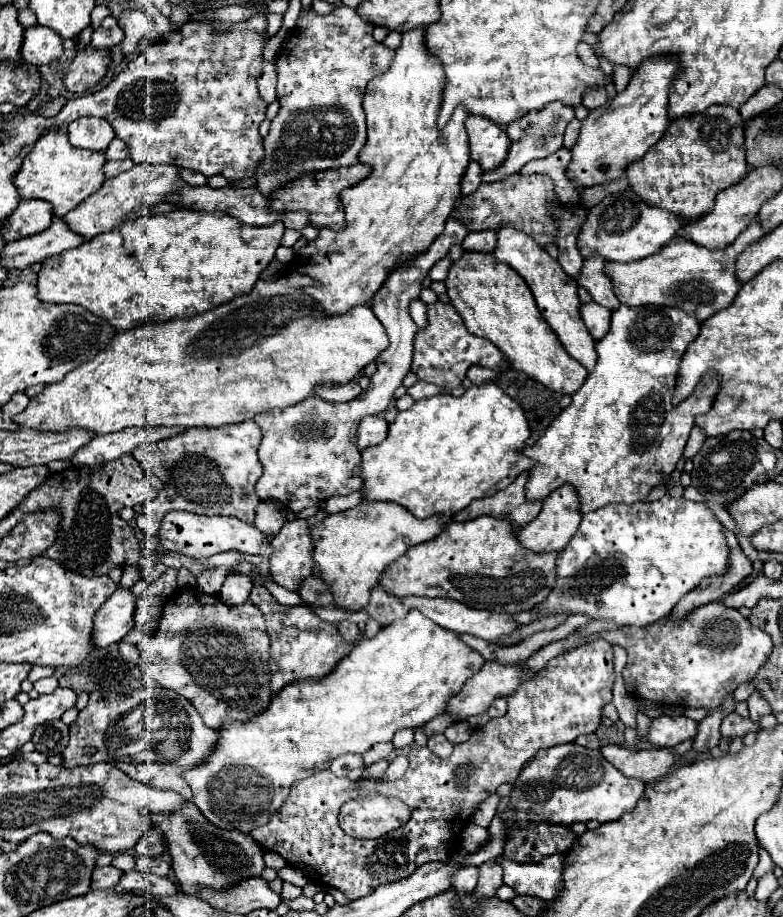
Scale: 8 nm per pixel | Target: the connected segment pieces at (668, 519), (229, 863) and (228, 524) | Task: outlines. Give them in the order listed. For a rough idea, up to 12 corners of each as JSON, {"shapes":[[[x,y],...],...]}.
{"shapes":[[[703,503],[583,515],[543,615],[651,625],[729,547]],[[191,801],[149,815],[187,895],[265,869],[251,835],[215,827]],[[169,511],[167,551],[193,559],[223,551],[273,555],[257,527],[235,517]]]}

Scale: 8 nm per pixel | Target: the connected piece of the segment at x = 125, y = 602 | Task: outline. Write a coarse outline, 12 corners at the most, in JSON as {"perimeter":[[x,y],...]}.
{"perimeter":[[117,589],[97,611],[93,647],[119,643],[133,627],[135,597]]}

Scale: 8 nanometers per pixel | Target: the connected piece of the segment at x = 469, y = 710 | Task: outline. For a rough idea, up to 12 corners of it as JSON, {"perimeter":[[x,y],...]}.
{"perimeter":[[489,661],[453,699],[447,715],[467,721],[521,683],[523,665]]}

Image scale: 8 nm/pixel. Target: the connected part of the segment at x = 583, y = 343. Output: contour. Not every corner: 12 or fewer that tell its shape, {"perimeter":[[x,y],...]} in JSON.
{"perimeter":[[501,227],[495,259],[523,275],[565,351],[589,373],[595,339],[577,283],[529,235]]}

